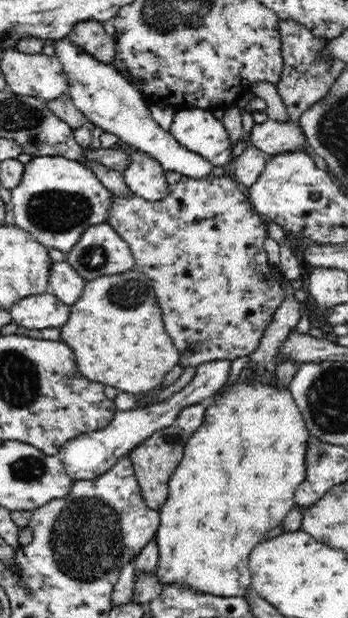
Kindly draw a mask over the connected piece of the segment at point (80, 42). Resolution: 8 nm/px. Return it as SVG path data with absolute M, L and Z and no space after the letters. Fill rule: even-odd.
M97 21L78 23L66 36L75 46L92 54L99 62L112 64L116 55L114 39L105 33L103 25Z

